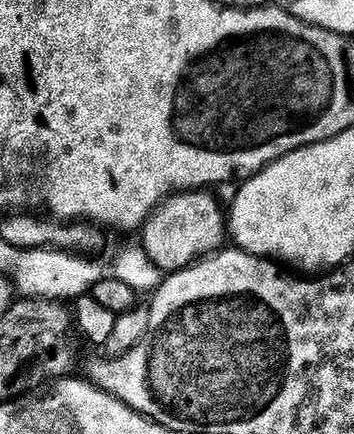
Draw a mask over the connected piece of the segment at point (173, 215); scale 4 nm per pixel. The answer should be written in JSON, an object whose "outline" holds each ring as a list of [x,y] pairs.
{"outline":[[[193,189],[191,191],[178,191],[168,195],[162,202],[148,214],[144,226],[139,228],[139,246],[143,248],[154,266],[161,272],[175,273],[181,267],[187,267],[189,263],[204,258],[221,250],[223,239],[226,239],[226,211],[220,208],[220,203],[211,195],[208,189]]]}

